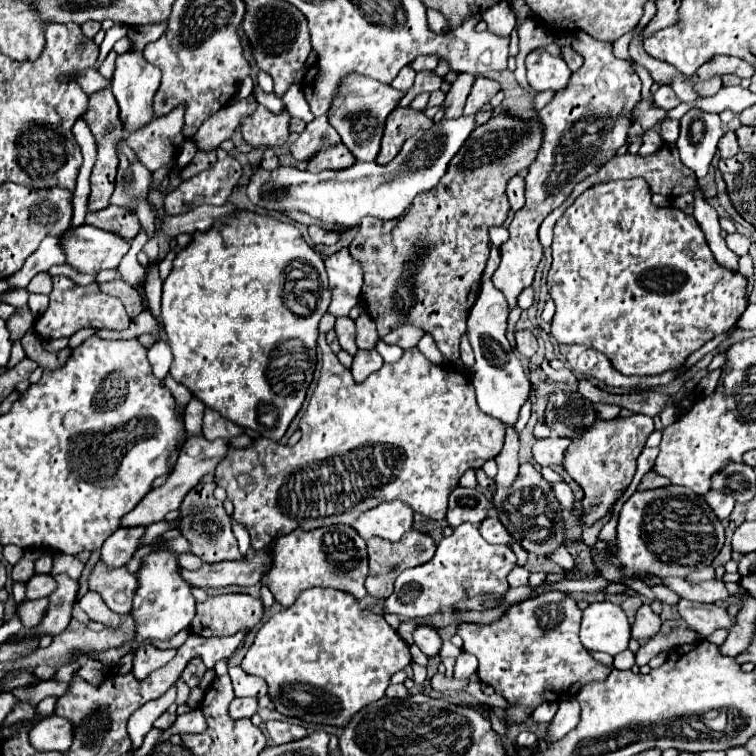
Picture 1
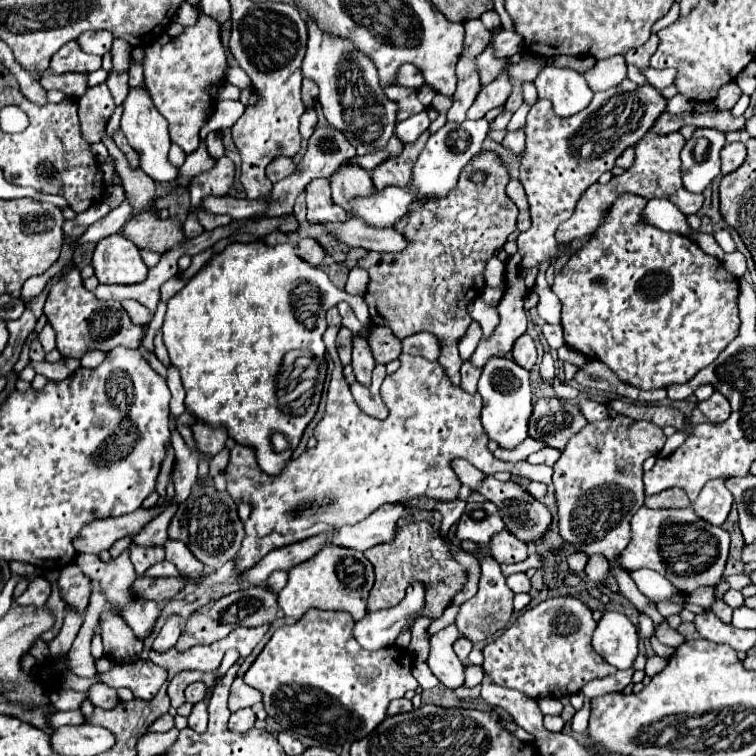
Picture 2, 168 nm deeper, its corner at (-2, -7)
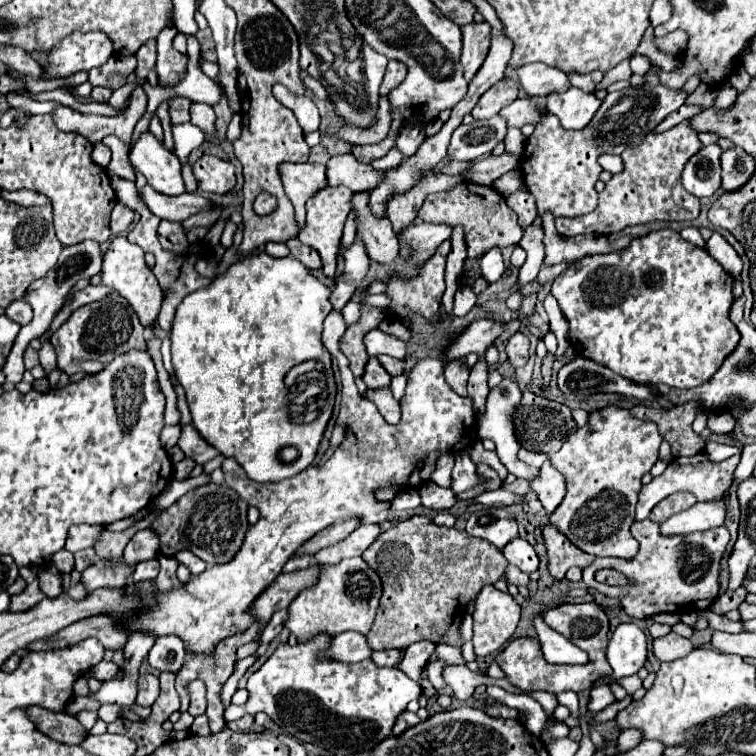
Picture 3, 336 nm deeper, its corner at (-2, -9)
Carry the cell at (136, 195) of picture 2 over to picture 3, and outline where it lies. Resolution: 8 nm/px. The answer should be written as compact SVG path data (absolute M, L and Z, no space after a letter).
M133 81L131 83L126 83L121 88L113 91L112 96L108 101L109 106L116 108L122 105L126 101L126 99L131 95L132 91L137 85L137 81Z

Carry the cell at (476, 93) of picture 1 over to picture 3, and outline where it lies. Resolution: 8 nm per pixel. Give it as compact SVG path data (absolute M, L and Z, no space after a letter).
M509 78L499 80L497 84L493 84L475 104L475 108L471 110L471 116L475 120L483 120L489 116L495 116L501 108L509 106L511 102L517 100L517 84Z

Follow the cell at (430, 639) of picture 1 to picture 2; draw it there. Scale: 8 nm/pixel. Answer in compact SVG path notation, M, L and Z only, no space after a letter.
M455 624L443 628L431 638L431 656L427 660L431 672L449 690L457 690L465 684L465 668L453 652L453 642L457 638L461 638L461 632Z

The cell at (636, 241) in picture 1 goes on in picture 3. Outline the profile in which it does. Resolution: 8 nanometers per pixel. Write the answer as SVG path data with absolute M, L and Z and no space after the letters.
M663 228L663 230L655 230L649 232L647 236L635 238L625 250L621 252L611 252L611 254L599 254L599 256L589 256L589 258L581 258L575 264L569 264L567 270L563 270L553 286L553 296L559 302L559 308L563 310L565 318L569 320L569 340L571 346L575 350L577 356L585 356L589 360L595 360L607 368L611 368L613 372L633 380L635 384L667 384L673 388L697 388L699 384L707 382L721 366L721 362L725 360L725 356L729 352L733 352L733 348L739 342L739 332L735 328L735 324L729 320L729 308L733 304L733 276L729 272L725 272L725 268L713 258L709 256L707 250L693 246L691 242L683 240L679 236L679 232L671 230L671 228Z

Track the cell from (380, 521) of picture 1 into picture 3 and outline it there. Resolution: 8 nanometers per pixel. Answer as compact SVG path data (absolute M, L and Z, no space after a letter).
M361 524L345 540L317 552L315 562L317 564L337 564L343 558L361 556L377 540L379 534L381 534L379 524Z

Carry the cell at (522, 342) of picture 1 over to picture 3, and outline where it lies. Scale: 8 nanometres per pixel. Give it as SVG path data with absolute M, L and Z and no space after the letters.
M515 332L507 342L507 356L515 368L521 368L529 360L529 338L523 332Z

